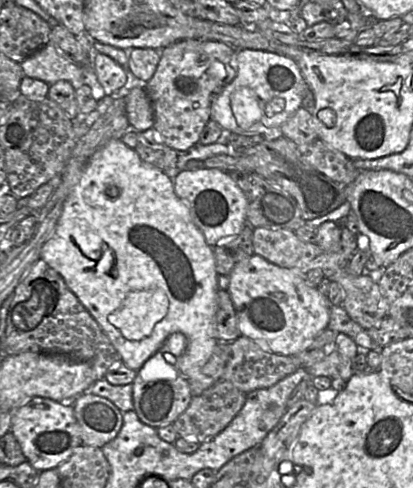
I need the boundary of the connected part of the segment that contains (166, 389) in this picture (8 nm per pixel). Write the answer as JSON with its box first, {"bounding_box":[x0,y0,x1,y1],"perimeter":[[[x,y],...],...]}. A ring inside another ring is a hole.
{"bounding_box":[132,370,192,428],"perimeter":[[[177,370],[174,379],[145,382],[138,374],[132,384],[132,398],[138,418],[158,428],[172,424],[189,406],[192,395],[187,378]]]}

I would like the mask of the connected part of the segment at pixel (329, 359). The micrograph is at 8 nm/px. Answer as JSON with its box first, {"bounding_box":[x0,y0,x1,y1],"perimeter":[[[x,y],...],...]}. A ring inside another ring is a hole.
{"bounding_box":[306,333,358,381],"perimeter":[[[338,333],[334,349],[322,360],[306,368],[311,377],[327,376],[348,381],[355,374],[358,345],[344,333]]]}

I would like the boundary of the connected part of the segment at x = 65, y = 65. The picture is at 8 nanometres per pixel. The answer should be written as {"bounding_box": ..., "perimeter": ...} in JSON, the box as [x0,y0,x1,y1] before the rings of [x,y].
{"bounding_box":[20,44,93,90],"perimeter":[[[46,44],[27,57],[24,61],[20,63],[20,66],[24,72],[24,77],[30,77],[38,80],[42,80],[49,85],[52,85],[58,81],[67,81],[69,82],[73,88],[76,90],[80,86],[86,85],[86,77],[85,77],[85,69],[93,69],[93,68],[84,68],[79,64],[76,64],[70,58],[62,54],[58,51],[58,49],[52,44]]]}

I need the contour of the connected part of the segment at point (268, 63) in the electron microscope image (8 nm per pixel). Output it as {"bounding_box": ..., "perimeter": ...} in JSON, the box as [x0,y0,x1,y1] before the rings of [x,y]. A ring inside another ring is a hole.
{"bounding_box":[210,49,308,135],"perimeter":[[[236,49],[236,77],[213,99],[210,118],[224,130],[253,135],[280,127],[301,107],[308,87],[290,57],[262,50]]]}

